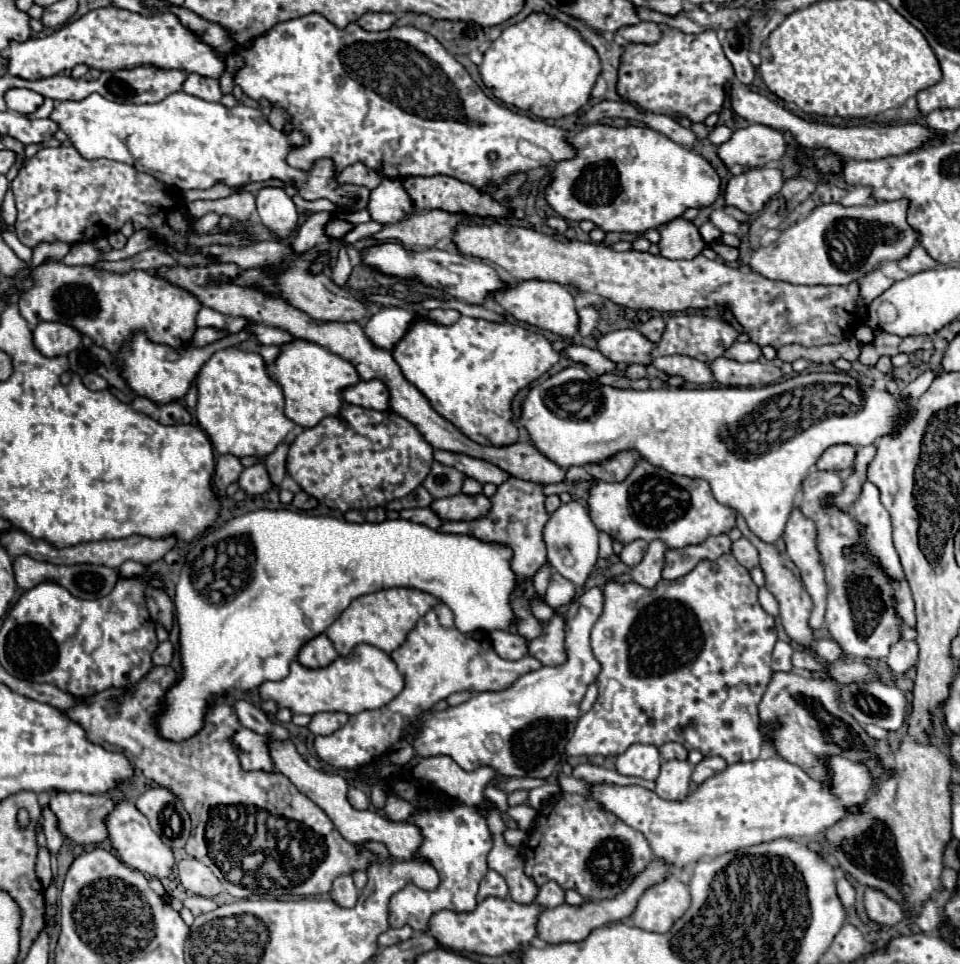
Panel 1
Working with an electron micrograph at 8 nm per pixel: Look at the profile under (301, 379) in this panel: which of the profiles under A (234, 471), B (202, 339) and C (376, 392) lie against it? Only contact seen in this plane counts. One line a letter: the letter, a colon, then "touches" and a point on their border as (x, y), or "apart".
A: apart
B: apart
C: touches (345, 388)

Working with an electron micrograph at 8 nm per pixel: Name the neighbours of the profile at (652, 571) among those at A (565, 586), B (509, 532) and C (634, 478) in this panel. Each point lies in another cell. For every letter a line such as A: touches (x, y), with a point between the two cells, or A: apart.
A: apart
B: apart
C: touches (660, 540)

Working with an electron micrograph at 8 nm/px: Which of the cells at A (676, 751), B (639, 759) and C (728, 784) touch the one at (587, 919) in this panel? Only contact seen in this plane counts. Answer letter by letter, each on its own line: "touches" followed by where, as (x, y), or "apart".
A: apart
B: apart
C: touches (665, 863)

